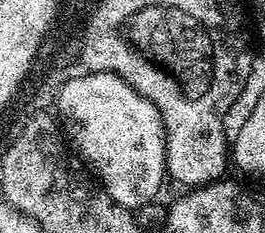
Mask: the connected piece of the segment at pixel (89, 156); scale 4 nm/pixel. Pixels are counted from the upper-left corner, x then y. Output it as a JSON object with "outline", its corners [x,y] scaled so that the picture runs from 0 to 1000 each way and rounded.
{"outline":[[[362,309],[343,335],[294,339],[253,369],[253,408],[230,429],[223,494],[242,541],[249,519],[264,592],[325,674],[328,704],[370,742],[396,845],[434,884],[464,884],[472,901],[506,910],[517,884],[551,893],[585,863],[577,850],[611,798],[611,764],[630,760],[626,558],[611,545],[611,502],[566,433],[528,412],[453,326]]]}

